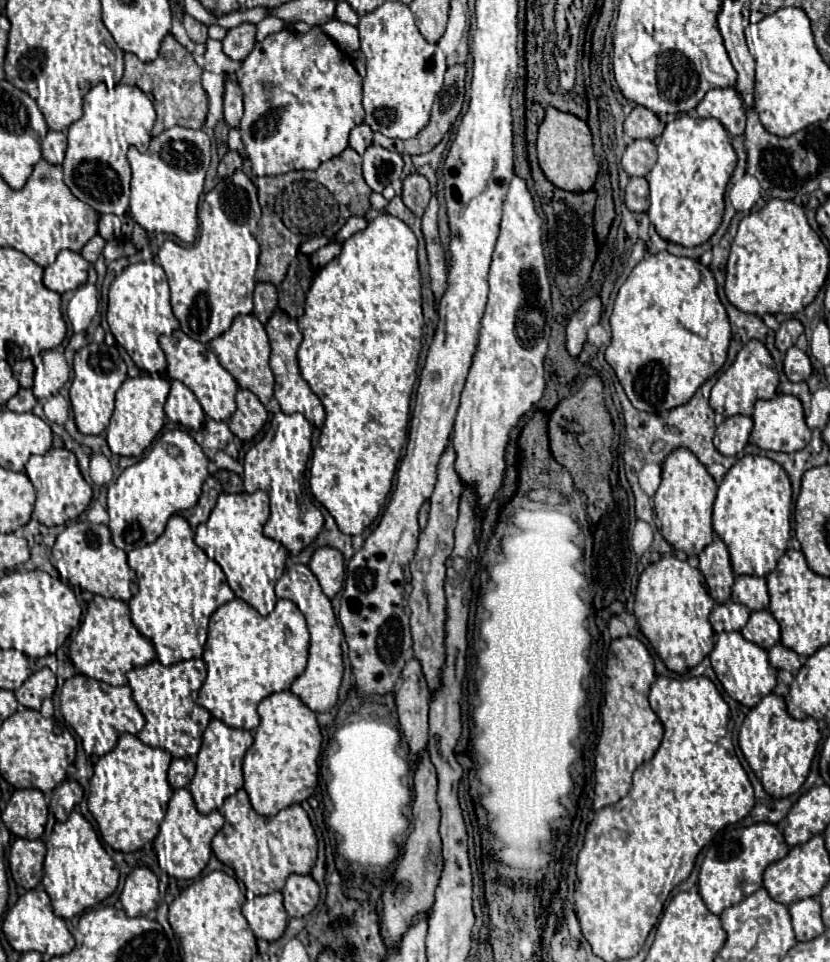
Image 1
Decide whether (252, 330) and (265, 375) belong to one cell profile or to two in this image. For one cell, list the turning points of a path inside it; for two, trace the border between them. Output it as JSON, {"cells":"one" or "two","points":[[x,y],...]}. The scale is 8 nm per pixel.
{"cells":"one","points":[[250,351],[258,360]]}

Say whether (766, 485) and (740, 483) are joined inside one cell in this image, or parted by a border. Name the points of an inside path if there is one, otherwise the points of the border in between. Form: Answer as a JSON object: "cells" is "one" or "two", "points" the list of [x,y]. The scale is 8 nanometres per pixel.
{"cells":"one","points":[[754,480]]}

